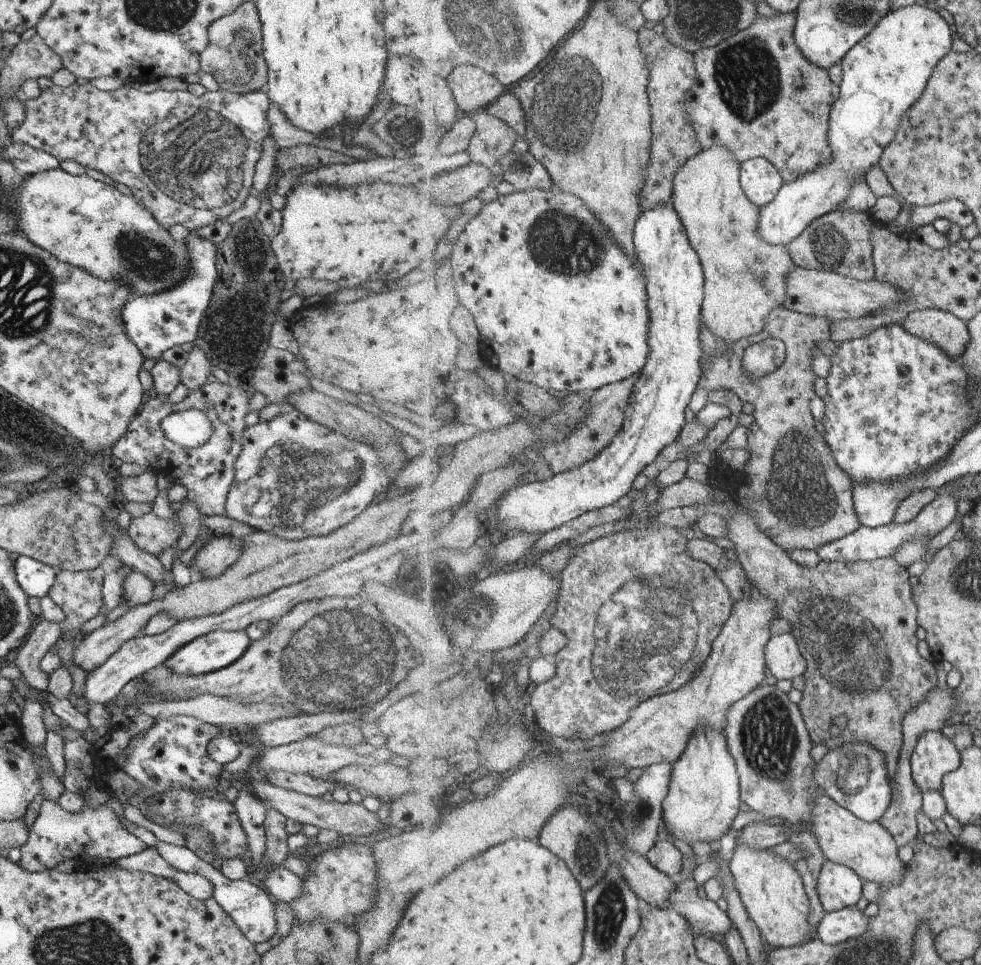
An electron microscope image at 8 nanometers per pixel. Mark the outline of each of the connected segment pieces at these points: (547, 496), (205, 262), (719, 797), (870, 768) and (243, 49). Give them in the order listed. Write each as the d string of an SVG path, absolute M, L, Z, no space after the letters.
M673 204L660 205L657 209L643 212L634 230L636 256L647 277L648 307L650 308L650 355L640 379L630 396L630 406L622 431L595 460L571 471L559 473L544 481L513 486L495 502L496 513L510 533L545 533L563 526L585 512L615 504L619 498L631 492L639 472L651 464L659 452L677 440L685 424L685 410L701 384L704 346L702 333L702 306L705 295L705 272L698 252L693 248L686 226Z
M191 232L183 240L187 256L188 271L186 275L171 288L150 295L134 295L120 310L123 329L127 338L139 349L144 360L159 360L161 352L179 346L183 342L193 342L197 336L197 327L203 318L203 310L209 304L209 296L215 284L215 246L210 240L200 238Z
M701 727L692 736L690 743L682 757L673 764L674 774L671 779L670 791L663 803L662 820L670 838L675 838L695 844L695 842L707 842L710 845L717 845L725 834L731 830L735 818L739 816L741 808L742 788L738 766L734 756L730 753L728 738L725 729L718 731L710 727Z
M853 739L850 747L839 747L837 751L825 754L816 766L816 778L825 795L870 823L880 821L892 803L893 788L886 757L882 751L859 740Z
M252 1L240 4L231 14L222 16L213 21L207 29L208 43L200 54L200 73L213 76L219 89L238 95L265 90L267 82L267 69L262 55L262 36L256 6Z

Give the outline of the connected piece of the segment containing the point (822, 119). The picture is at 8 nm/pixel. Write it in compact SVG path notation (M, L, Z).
M778 12L773 17L759 15L749 28L734 34L714 47L702 48L696 51L696 83L686 100L688 117L694 126L696 137L700 140L703 149L724 146L724 148L731 149L731 152L736 154L741 163L757 157L768 158L782 172L787 183L802 178L803 175L809 174L811 171L817 171L823 163L830 162L831 158L833 158L834 153L829 142L830 112L840 95L840 86L832 80L830 72L827 69L822 69L819 65L813 64L798 47L794 37L795 25L796 13Z

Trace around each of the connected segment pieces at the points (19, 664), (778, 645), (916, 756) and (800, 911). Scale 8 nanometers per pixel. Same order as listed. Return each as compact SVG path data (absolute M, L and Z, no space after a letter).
M40 619L31 628L21 648L12 661L20 674L19 678L38 691L46 690L46 674L38 665L43 655L49 651L60 638L61 626L57 623L47 622Z
M793 632L771 637L766 646L766 663L777 680L793 680L805 674L808 660Z
M927 731L919 739L912 756L912 777L923 793L942 790L943 777L956 771L961 753L942 731Z
M737 845L729 864L736 887L742 896L750 917L758 924L768 946L801 947L810 942L812 933L812 904L806 893L803 877L794 863L776 855L771 848L754 850L751 846Z

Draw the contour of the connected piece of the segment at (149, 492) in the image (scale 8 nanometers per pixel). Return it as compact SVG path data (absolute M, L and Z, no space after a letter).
M145 470L143 474L136 477L118 477L115 475L115 489L119 490L123 500L127 502L143 502L152 504L155 496L160 494L157 490L156 474Z

